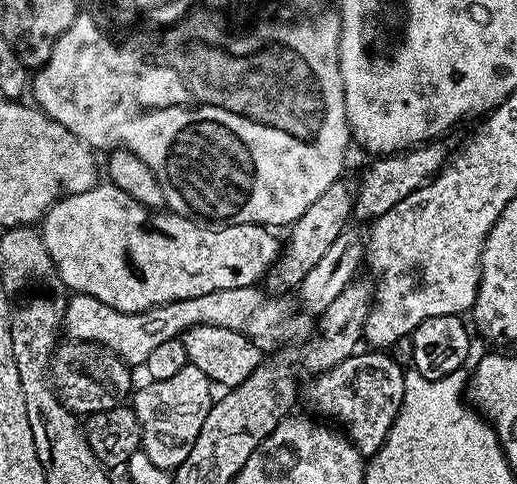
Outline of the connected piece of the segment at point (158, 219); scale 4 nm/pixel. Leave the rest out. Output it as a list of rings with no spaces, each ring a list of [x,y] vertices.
[[[108,181],[100,182],[93,189],[76,195],[64,195],[47,210],[47,214],[41,220],[41,234],[43,244],[49,253],[49,257],[55,266],[55,274],[65,286],[68,292],[76,295],[88,295],[95,297],[105,305],[117,309],[121,313],[137,313],[148,311],[150,307],[160,307],[173,301],[185,301],[189,297],[205,297],[205,293],[217,293],[221,289],[241,289],[242,287],[254,287],[271,270],[272,265],[278,261],[281,254],[281,239],[274,230],[263,226],[262,223],[242,223],[241,225],[208,225],[187,218],[186,215],[177,215],[170,210],[151,210],[143,204],[139,204],[133,197],[123,192]]]

